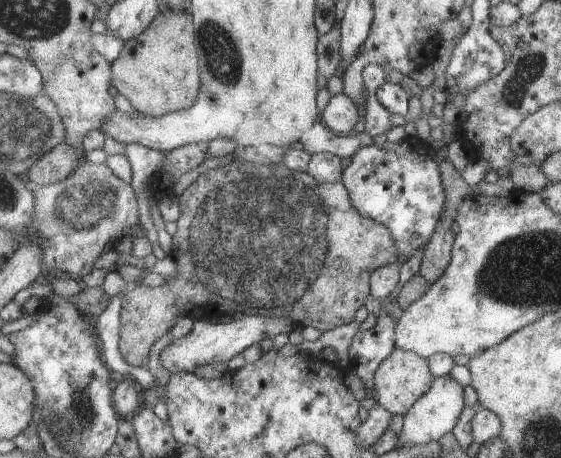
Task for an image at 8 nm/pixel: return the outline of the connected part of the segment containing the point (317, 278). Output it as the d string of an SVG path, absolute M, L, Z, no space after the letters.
M237 160L231 161L228 165L222 165L215 169L209 169L205 173L199 175L187 189L179 196L179 218L176 221L177 231L171 237L170 256L175 261L177 271L171 277L164 277L163 285L157 287L146 287L136 285L130 288L121 297L119 311L119 341L118 349L123 360L131 366L145 367L148 361L150 347L164 335L174 325L180 316L188 316L195 320L216 320L220 317L230 318L233 313L241 313L241 315L256 315L261 313L267 317L279 317L285 315L289 317L295 325L300 328L311 326L321 333L340 328L344 324L354 321L354 314L363 305L365 297L369 294L368 276L379 267L391 265L398 259L395 250L395 241L391 237L389 229L382 224L372 221L370 218L363 218L351 205L347 189L341 181L334 183L322 183L306 172L290 171L281 164L278 165L258 165L249 162L241 162Z

